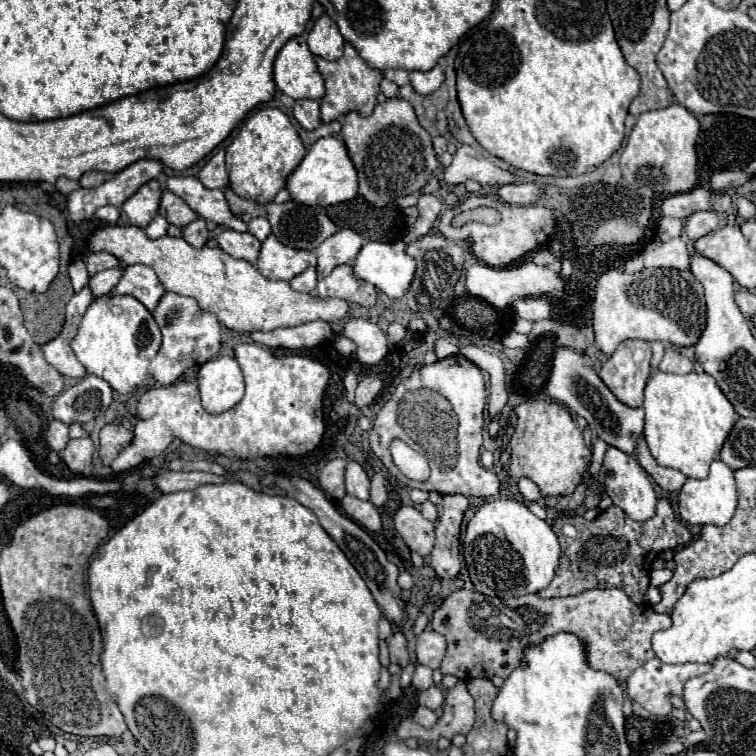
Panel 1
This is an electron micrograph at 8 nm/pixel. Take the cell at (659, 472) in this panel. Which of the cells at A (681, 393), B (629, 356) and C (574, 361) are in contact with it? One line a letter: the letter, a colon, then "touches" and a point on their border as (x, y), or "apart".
A: touches (659, 463)
B: apart
C: touches (637, 444)

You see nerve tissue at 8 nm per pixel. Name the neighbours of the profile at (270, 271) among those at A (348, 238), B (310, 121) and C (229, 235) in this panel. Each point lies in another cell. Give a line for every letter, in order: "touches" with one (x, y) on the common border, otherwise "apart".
A: touches (316, 258)
B: apart
C: touches (258, 252)

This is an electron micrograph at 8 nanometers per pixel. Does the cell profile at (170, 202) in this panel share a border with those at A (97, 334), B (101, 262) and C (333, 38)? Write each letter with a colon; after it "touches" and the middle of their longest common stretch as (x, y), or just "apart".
A: apart
B: apart
C: apart

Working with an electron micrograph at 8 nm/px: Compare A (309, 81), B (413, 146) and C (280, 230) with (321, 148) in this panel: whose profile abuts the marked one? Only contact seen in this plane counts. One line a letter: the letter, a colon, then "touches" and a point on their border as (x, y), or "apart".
A: apart
B: touches (351, 162)
C: touches (303, 204)

